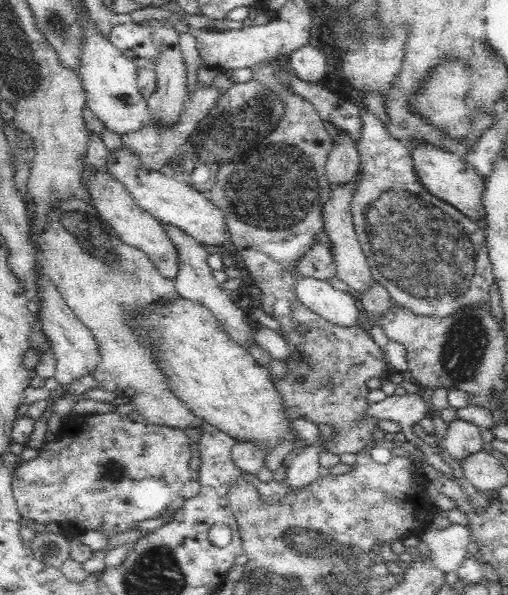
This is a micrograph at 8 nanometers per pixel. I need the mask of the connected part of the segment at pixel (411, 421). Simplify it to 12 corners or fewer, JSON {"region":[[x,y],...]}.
{"region":[[408,392],[371,404],[366,417],[390,420],[401,433],[429,416],[423,397]]}

